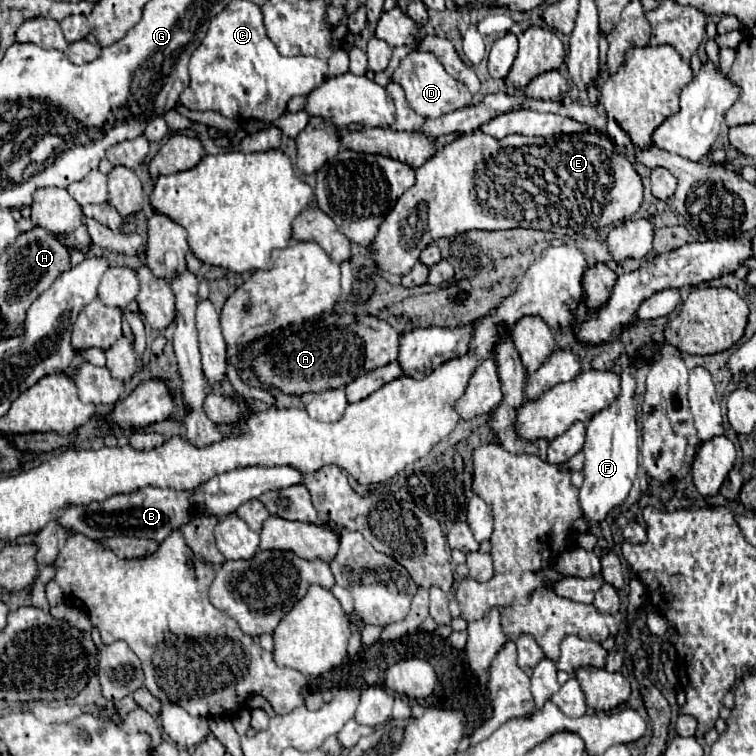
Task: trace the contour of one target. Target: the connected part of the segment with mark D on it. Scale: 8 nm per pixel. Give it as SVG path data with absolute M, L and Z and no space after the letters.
M412 51L408 53L398 69L394 71L392 75L392 81L400 83L406 91L406 99L410 103L410 107L428 117L428 119L436 119L436 117L442 117L446 113L452 113L456 109L462 109L466 105L470 105L470 91L464 83L456 81L454 77L450 77L444 67L440 65L440 61L432 55L432 53L422 53L422 51Z

